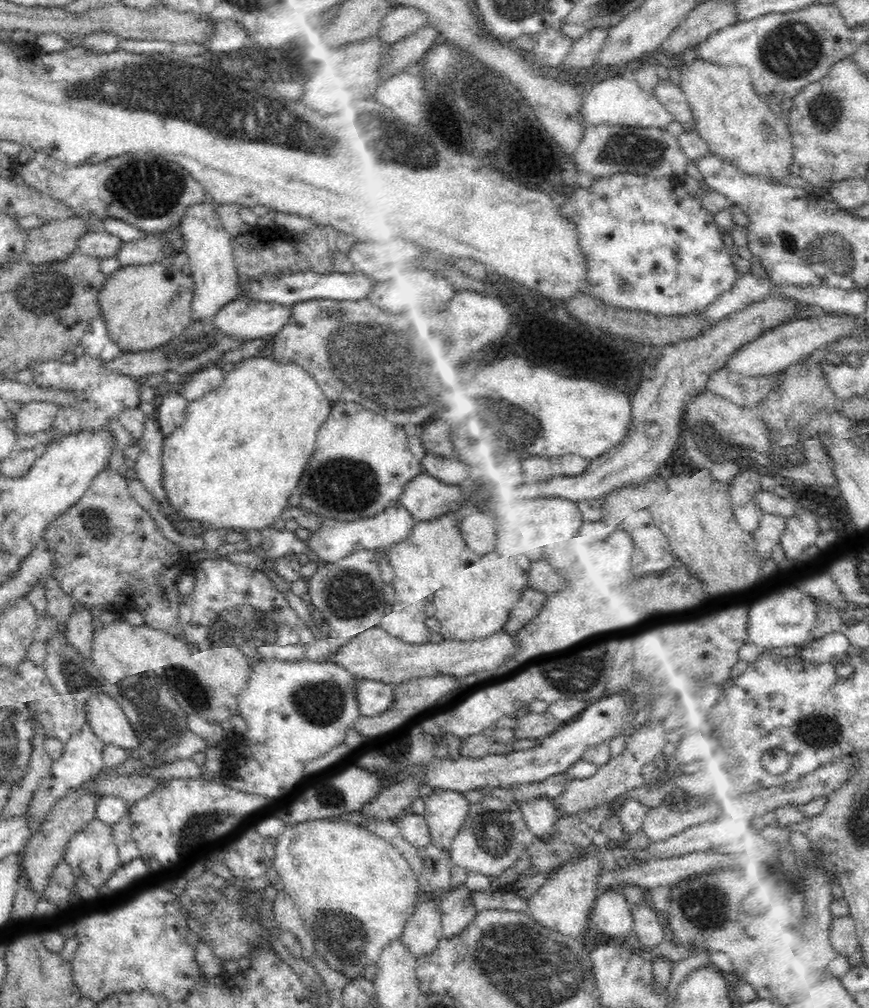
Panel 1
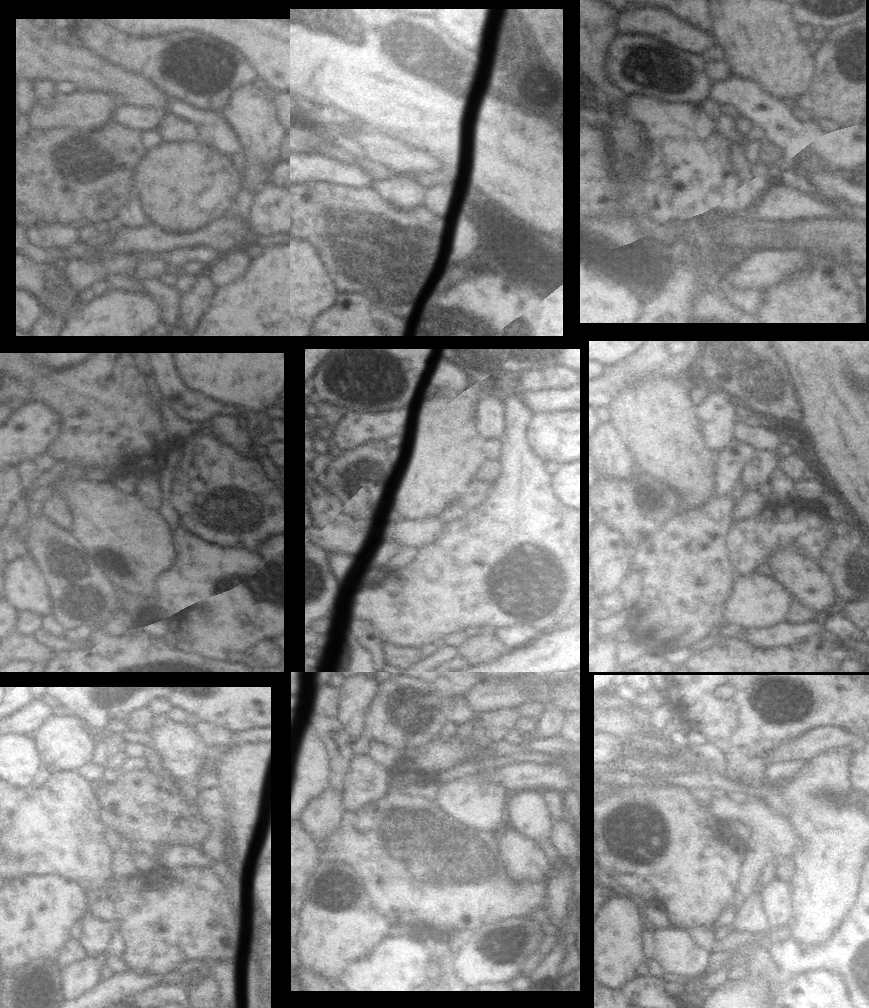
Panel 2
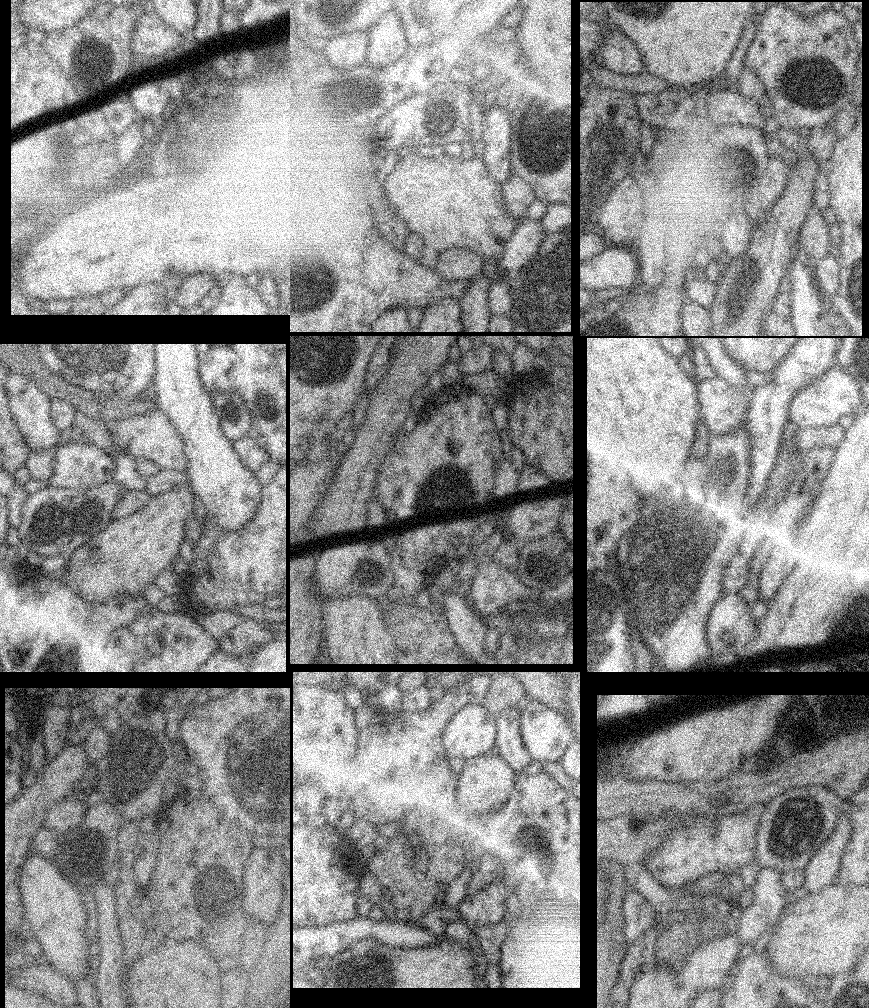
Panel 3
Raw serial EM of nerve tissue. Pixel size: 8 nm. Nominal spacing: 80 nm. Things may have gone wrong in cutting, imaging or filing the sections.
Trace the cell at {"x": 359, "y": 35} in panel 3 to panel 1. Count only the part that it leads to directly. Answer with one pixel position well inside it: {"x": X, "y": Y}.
{"x": 373, "y": 698}

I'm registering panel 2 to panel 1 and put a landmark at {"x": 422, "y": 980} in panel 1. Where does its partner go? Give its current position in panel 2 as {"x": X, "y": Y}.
{"x": 320, "y": 848}

